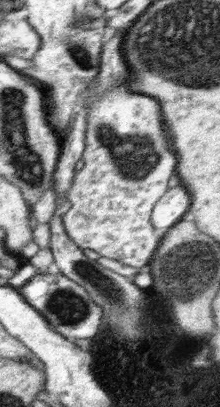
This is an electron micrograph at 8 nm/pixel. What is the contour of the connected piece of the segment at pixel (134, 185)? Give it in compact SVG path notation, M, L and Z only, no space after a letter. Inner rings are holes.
M100 75L88 86L89 90L83 95L82 105L86 104L85 106L88 107L88 136L86 136L88 142L86 142L87 149L83 156L85 163L83 169L76 173L74 185L72 185L72 189L70 189L69 199L72 201L73 205L70 212L67 212L66 216L64 216L64 222L66 228L68 228L69 236L76 244L79 244L80 248L84 251L95 250L102 256L106 256L106 258L113 258L114 260L124 262L124 264L142 268L142 266L146 266L146 264L152 264L152 256L155 256L157 254L156 250L161 247L162 239L156 234L156 226L152 224L152 212L155 211L156 204L162 200L162 196L171 189L170 182L172 182L172 176L174 176L176 170L178 170L178 156L176 156L176 154L172 152L172 148L170 148L170 138L168 138L166 128L164 128L162 105L160 105L160 102L158 102L156 98L151 98L144 94L134 94L134 92L130 92L128 84L126 84L126 86L114 86L114 88L110 88L111 90L106 93L96 92L98 81L100 81Z

